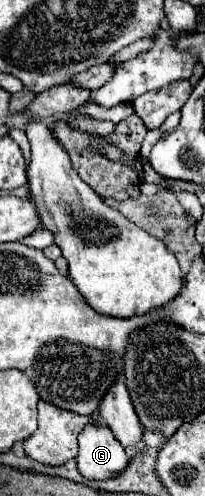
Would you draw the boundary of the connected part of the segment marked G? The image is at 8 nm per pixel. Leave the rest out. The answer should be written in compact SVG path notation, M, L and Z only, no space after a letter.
M88 424L78 436L78 472L88 480L108 480L118 476L130 462L122 444L108 426Z

